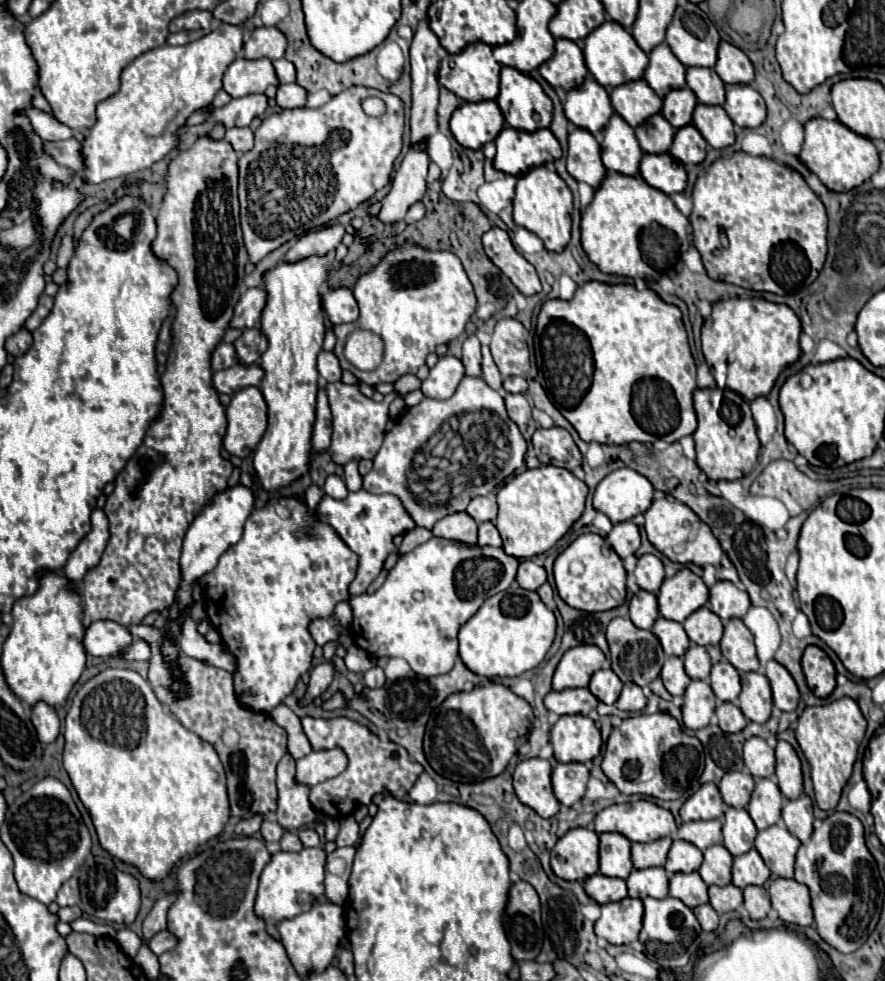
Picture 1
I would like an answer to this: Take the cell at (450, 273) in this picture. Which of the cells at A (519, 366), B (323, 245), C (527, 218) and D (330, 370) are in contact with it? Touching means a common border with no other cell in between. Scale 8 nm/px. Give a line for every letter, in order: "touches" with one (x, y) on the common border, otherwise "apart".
A: apart
B: apart
C: apart
D: touches (337, 360)

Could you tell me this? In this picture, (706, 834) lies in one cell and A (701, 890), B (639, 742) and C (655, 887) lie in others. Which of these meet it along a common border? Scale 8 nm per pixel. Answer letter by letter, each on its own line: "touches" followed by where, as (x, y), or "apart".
A: apart
B: apart
C: apart

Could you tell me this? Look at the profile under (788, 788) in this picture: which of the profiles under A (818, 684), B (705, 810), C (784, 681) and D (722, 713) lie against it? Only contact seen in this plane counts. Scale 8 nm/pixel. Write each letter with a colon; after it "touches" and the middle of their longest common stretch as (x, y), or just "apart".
A: apart
B: apart
C: apart
D: apart

